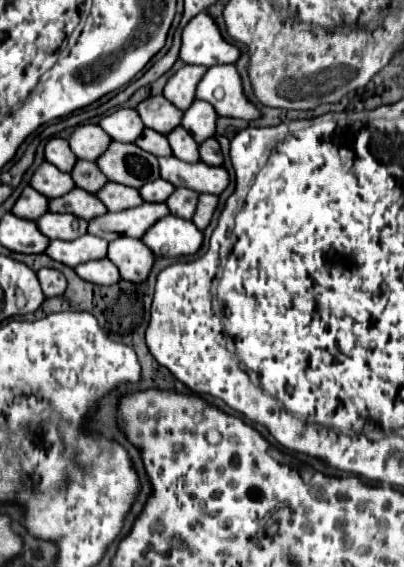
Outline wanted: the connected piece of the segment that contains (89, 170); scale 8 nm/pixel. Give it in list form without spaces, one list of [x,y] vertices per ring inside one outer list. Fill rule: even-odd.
[[[77,160],[69,174],[71,174],[75,186],[79,186],[79,188],[91,192],[91,194],[95,194],[107,182],[107,178],[99,172],[97,164],[87,162],[87,160]]]

